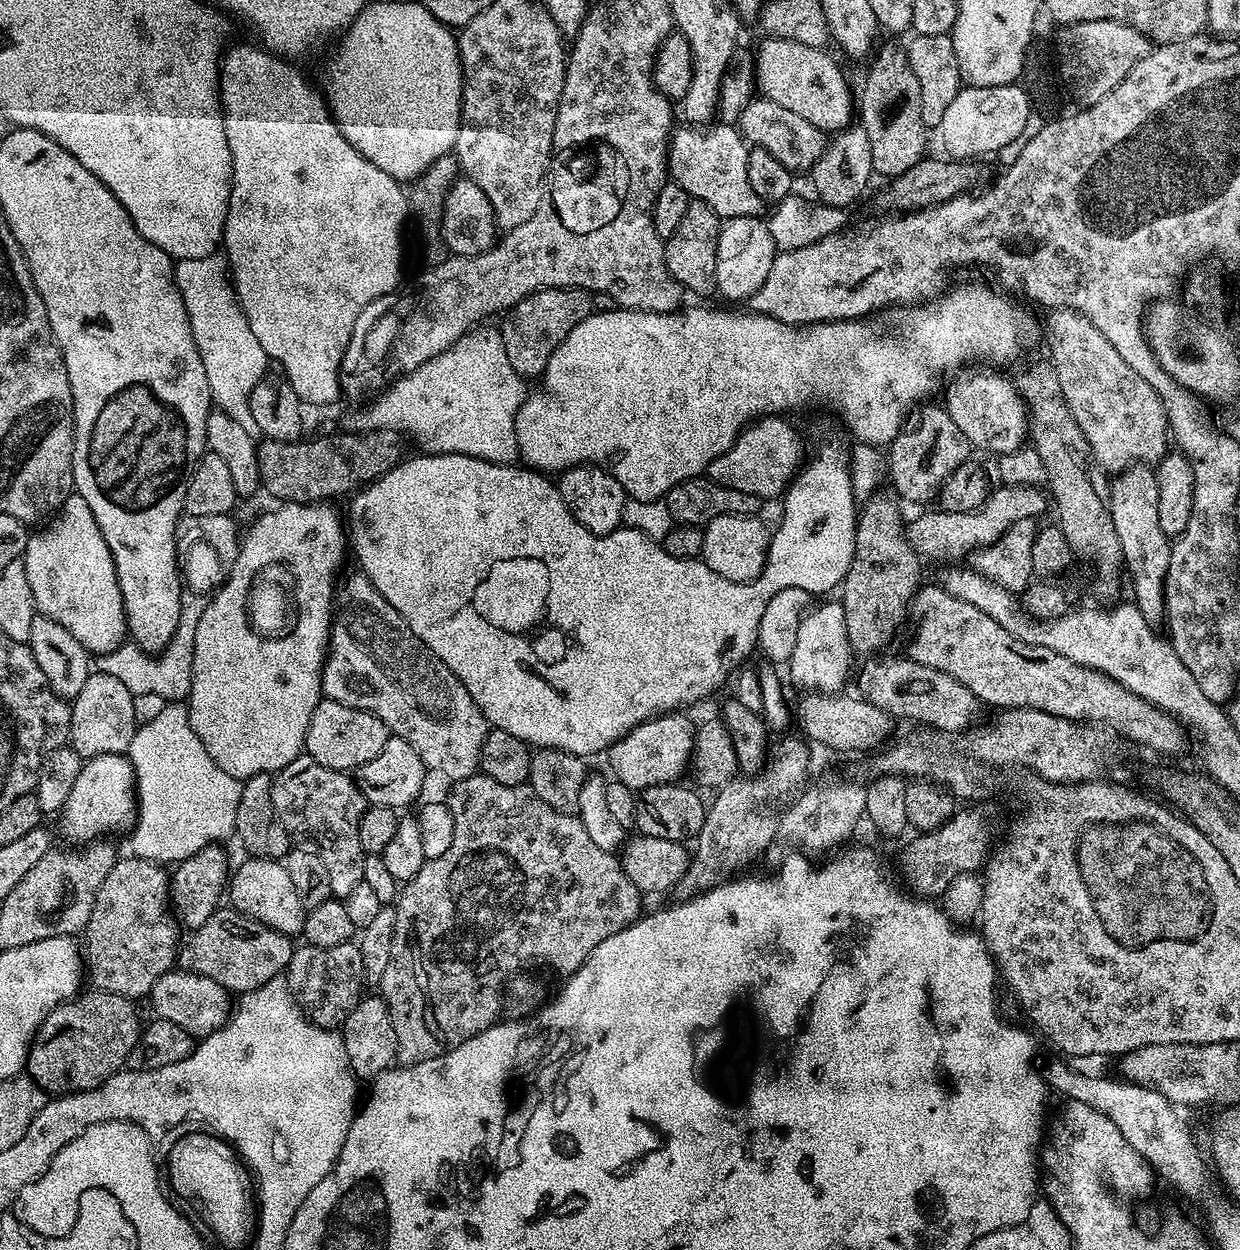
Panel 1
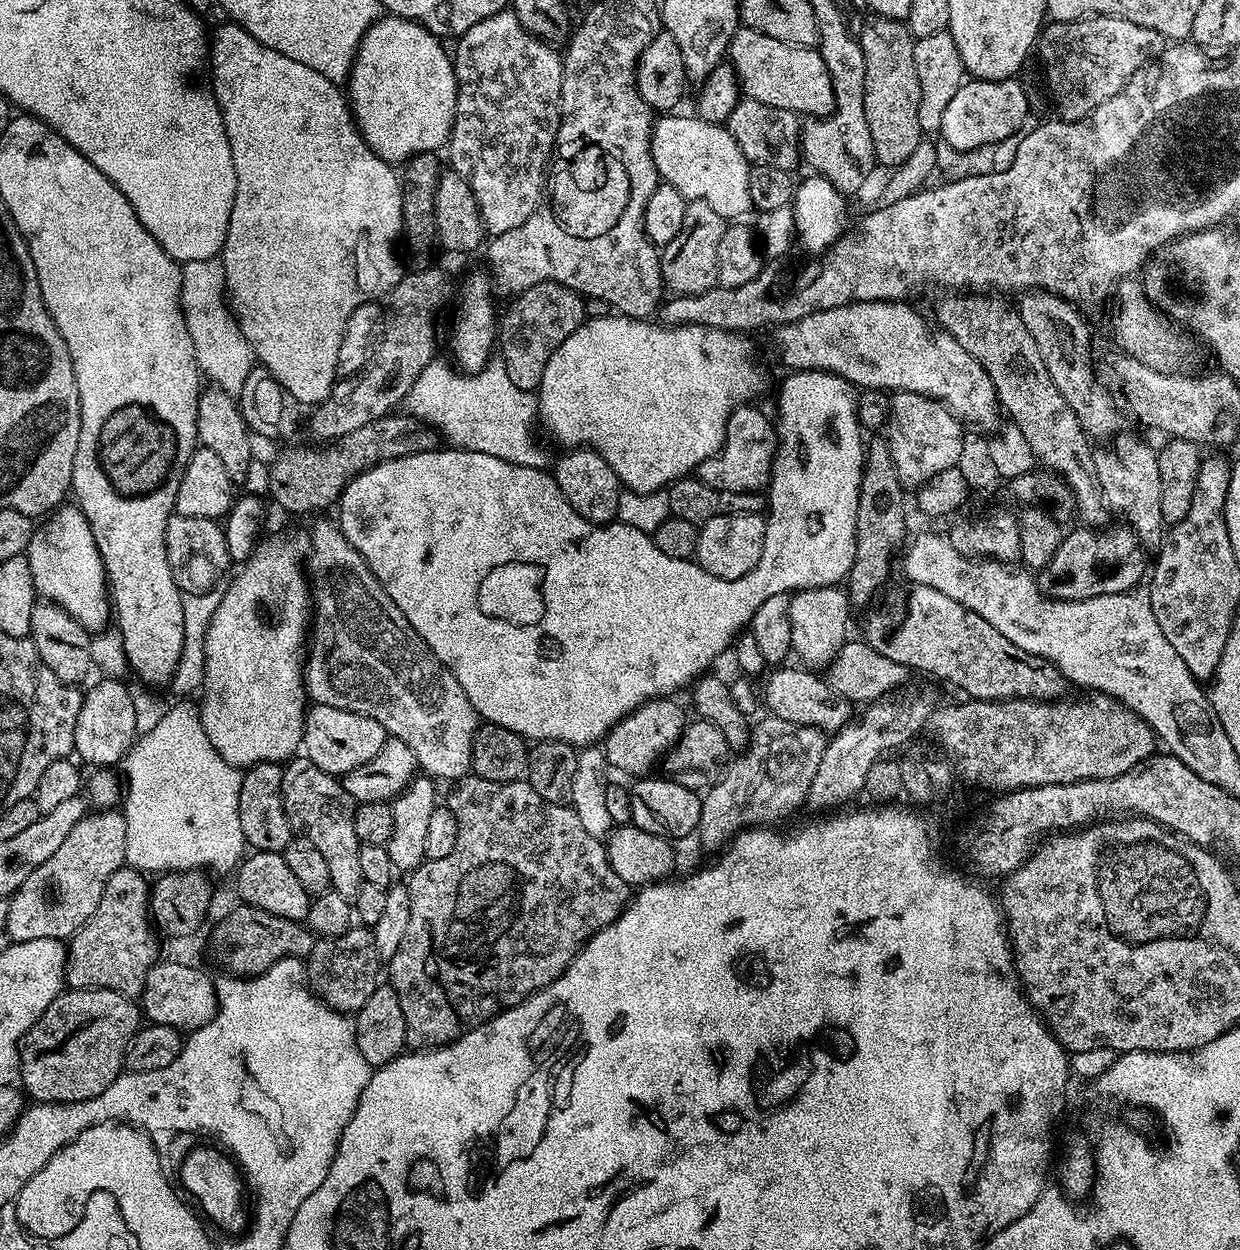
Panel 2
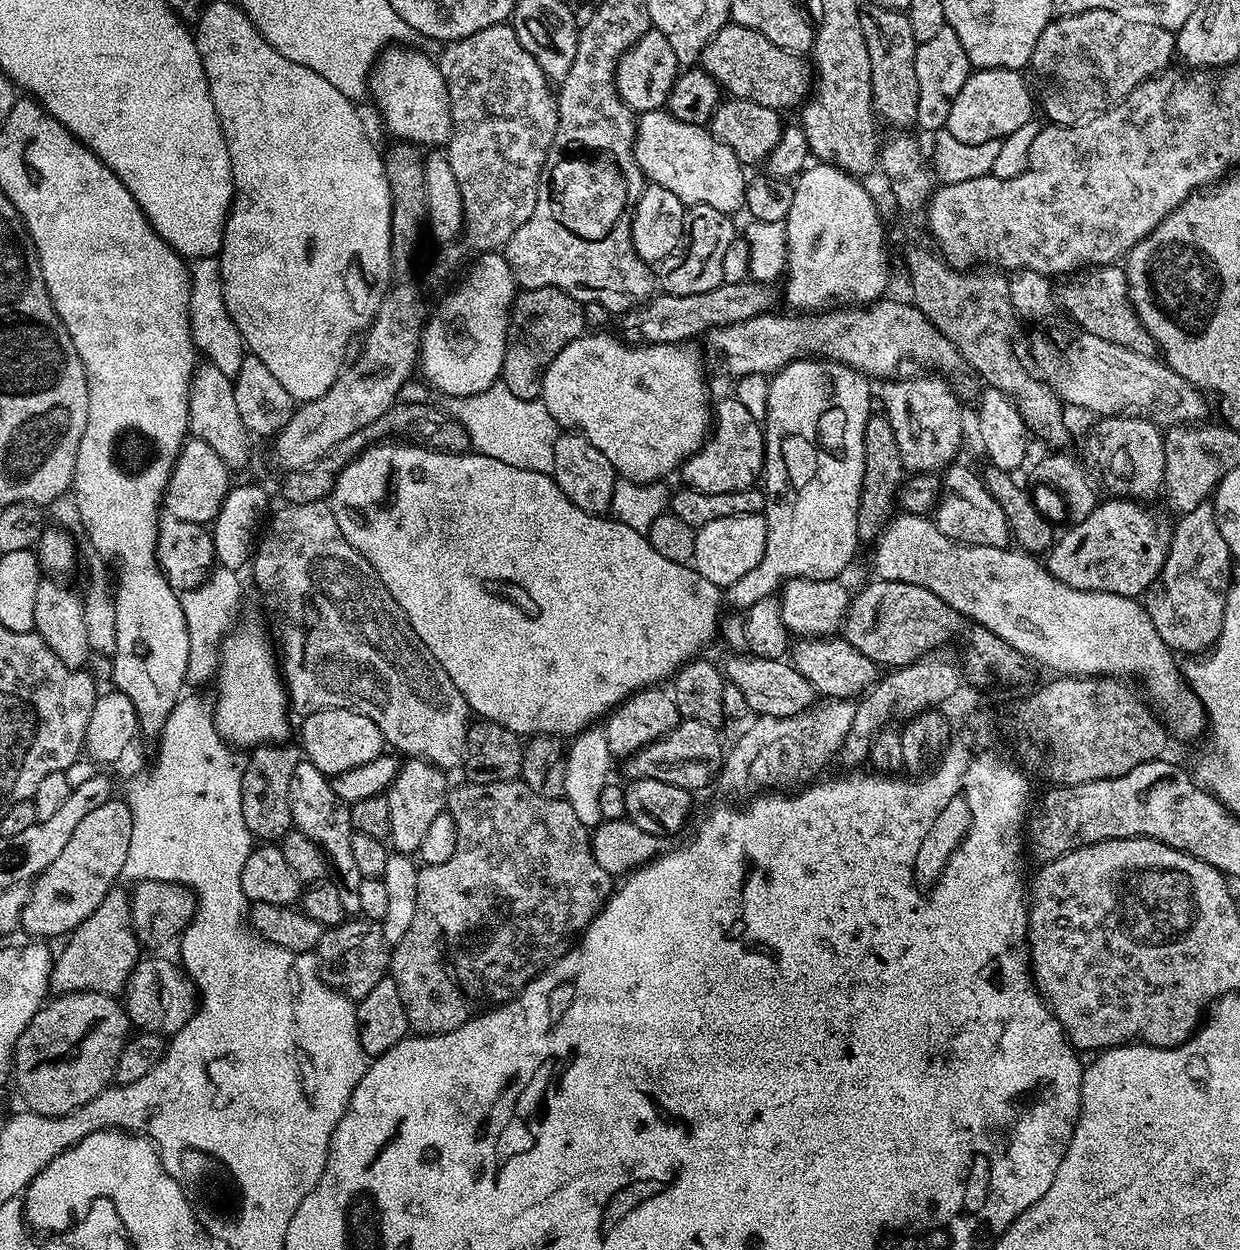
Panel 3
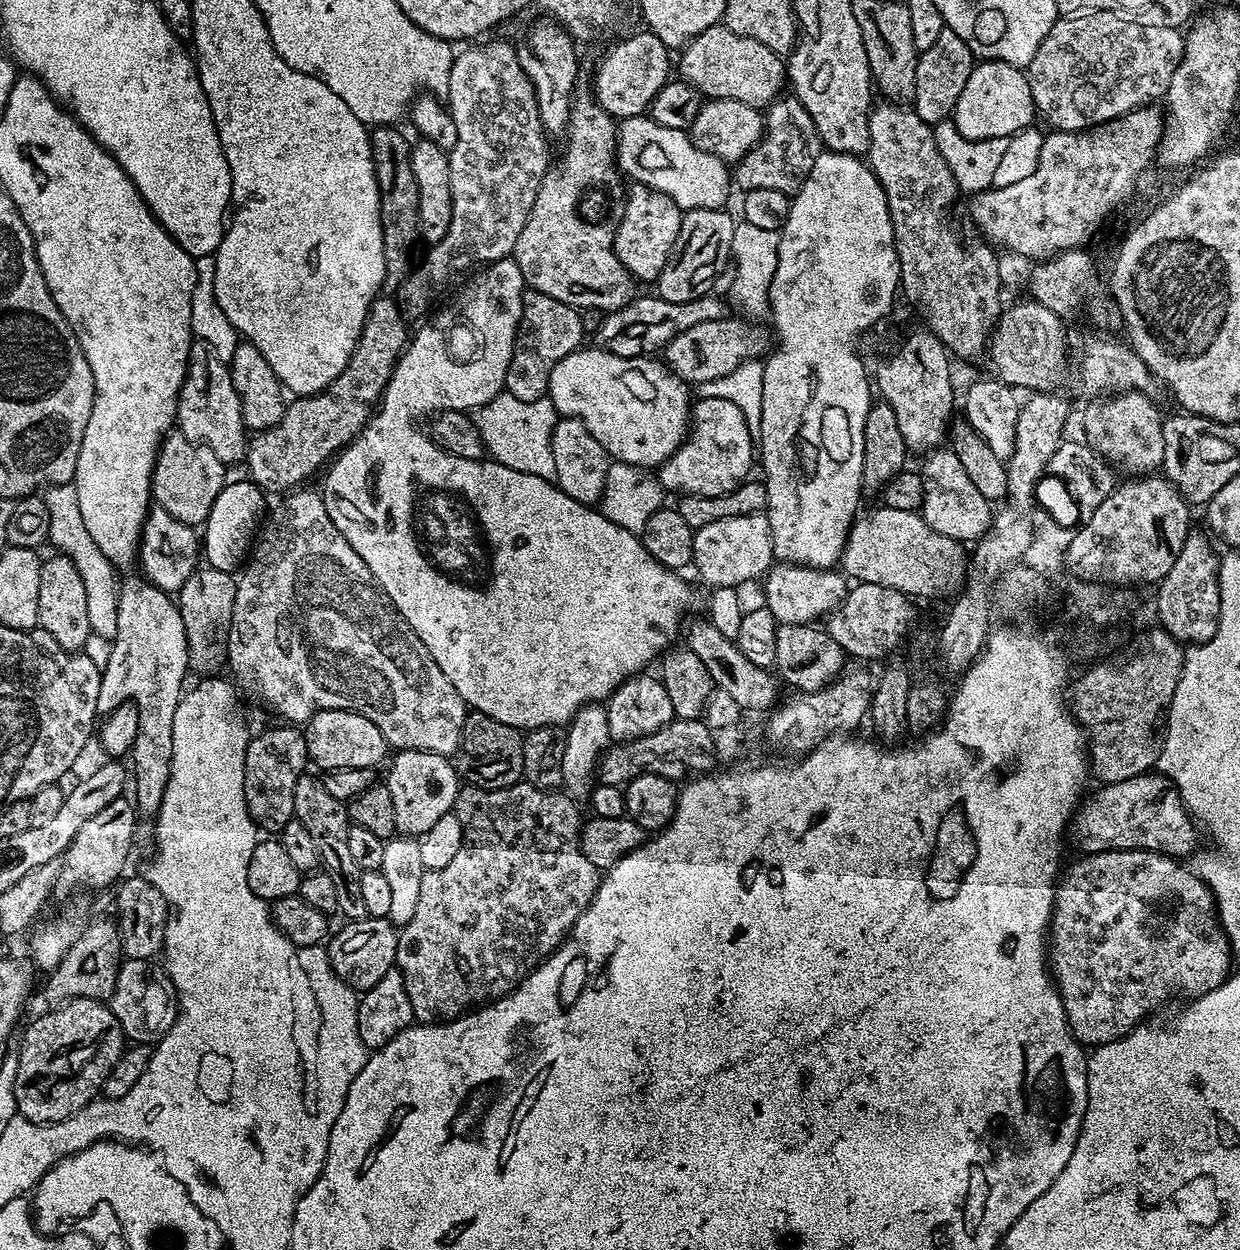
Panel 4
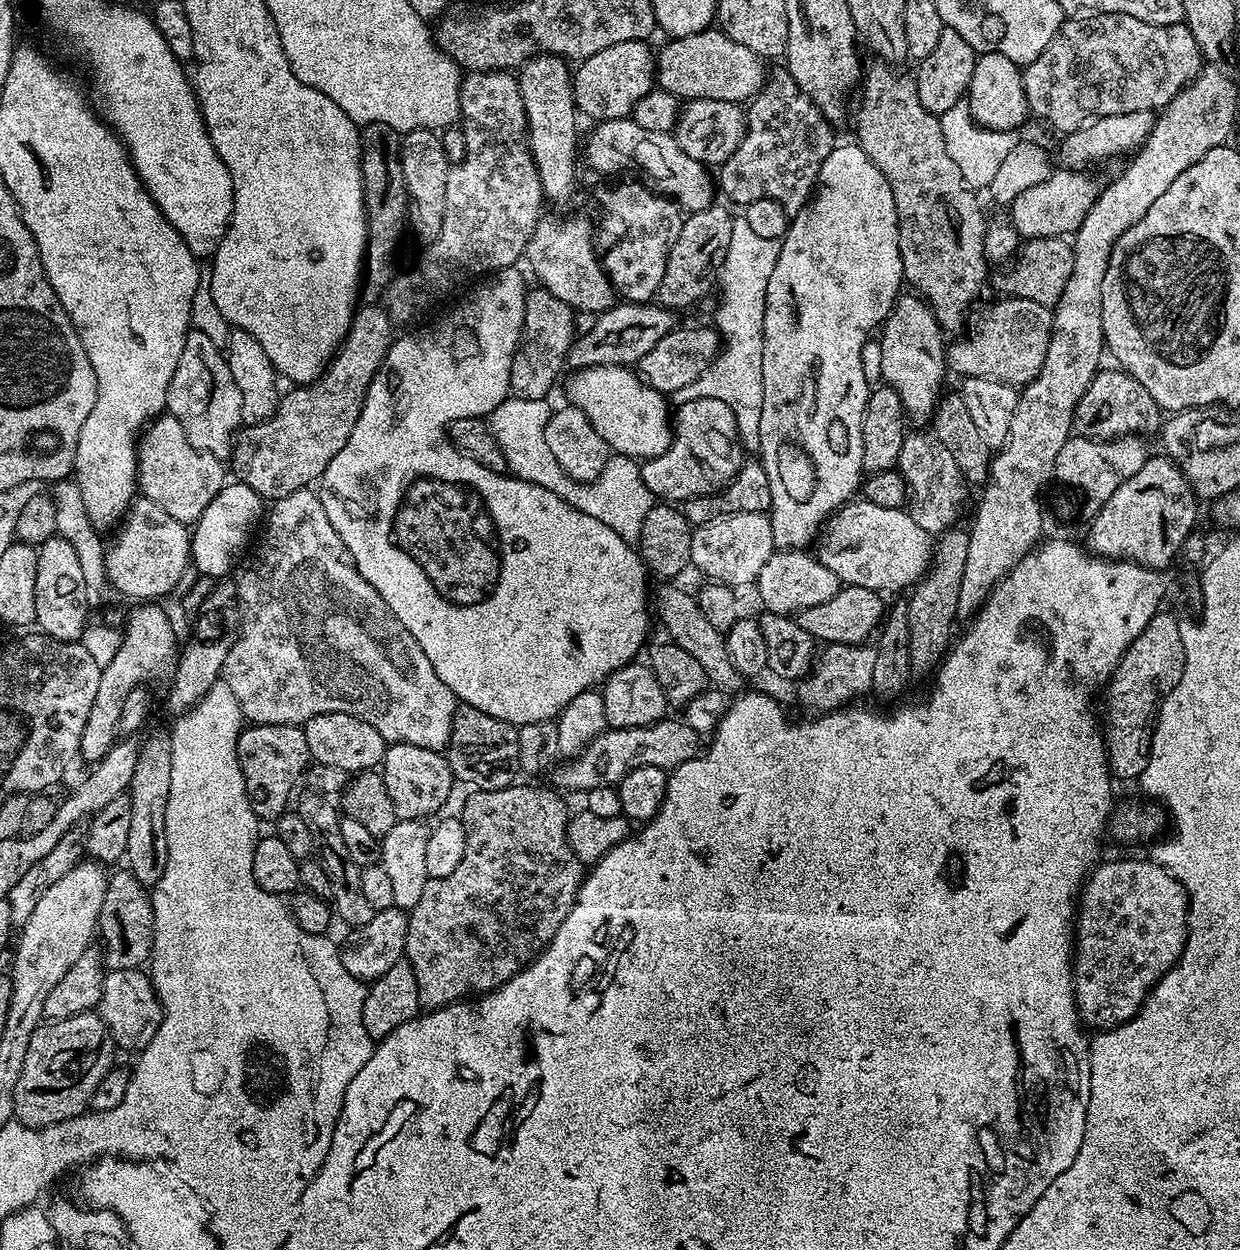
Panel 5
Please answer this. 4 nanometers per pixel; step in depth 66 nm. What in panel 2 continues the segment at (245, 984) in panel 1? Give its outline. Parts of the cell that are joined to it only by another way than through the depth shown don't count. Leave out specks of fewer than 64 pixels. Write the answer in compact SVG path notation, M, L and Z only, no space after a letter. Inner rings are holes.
M239 907L212 932L212 948L231 975L257 976L287 956L306 958L316 944L317 937L301 921L278 918L266 910Z

